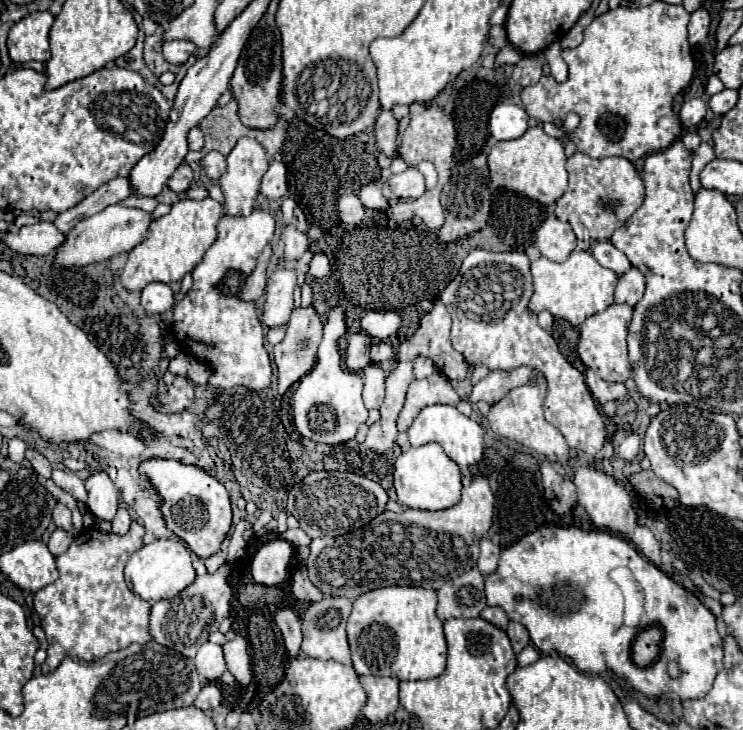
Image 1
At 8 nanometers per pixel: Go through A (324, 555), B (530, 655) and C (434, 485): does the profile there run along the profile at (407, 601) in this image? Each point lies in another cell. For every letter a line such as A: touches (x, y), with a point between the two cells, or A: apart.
A: touches (395, 585)
B: apart
C: apart

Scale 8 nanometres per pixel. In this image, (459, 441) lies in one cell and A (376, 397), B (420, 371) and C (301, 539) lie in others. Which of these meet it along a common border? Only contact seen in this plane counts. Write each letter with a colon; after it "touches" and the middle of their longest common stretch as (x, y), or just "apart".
A: apart
B: apart
C: apart

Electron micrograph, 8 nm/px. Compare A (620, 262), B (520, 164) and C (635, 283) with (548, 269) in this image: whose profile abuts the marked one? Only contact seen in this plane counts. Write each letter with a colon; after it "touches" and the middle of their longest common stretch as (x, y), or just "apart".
A: touches (600, 263)
B: apart
C: touches (614, 289)

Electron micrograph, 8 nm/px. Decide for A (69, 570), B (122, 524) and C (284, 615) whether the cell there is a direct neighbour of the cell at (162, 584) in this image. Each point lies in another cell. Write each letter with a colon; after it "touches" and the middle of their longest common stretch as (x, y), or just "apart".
A: touches (128, 580)
B: apart
C: apart

